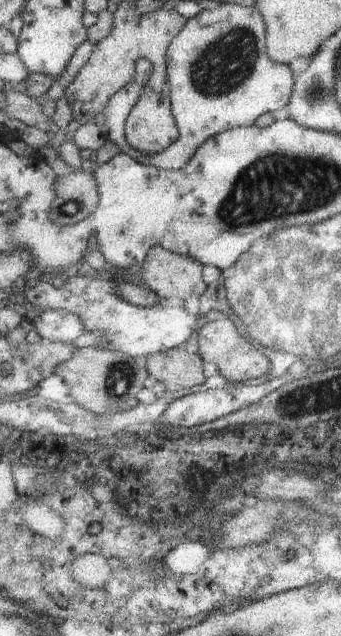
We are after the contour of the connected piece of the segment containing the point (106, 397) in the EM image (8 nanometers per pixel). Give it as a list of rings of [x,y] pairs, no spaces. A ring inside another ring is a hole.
[[[96,347],[78,348],[73,359],[55,367],[59,375],[70,387],[71,398],[81,407],[97,415],[113,415],[117,409],[129,409],[139,405],[139,391],[145,387],[150,371],[147,359],[133,359],[125,353]],[[101,407],[105,411],[101,411]]]

